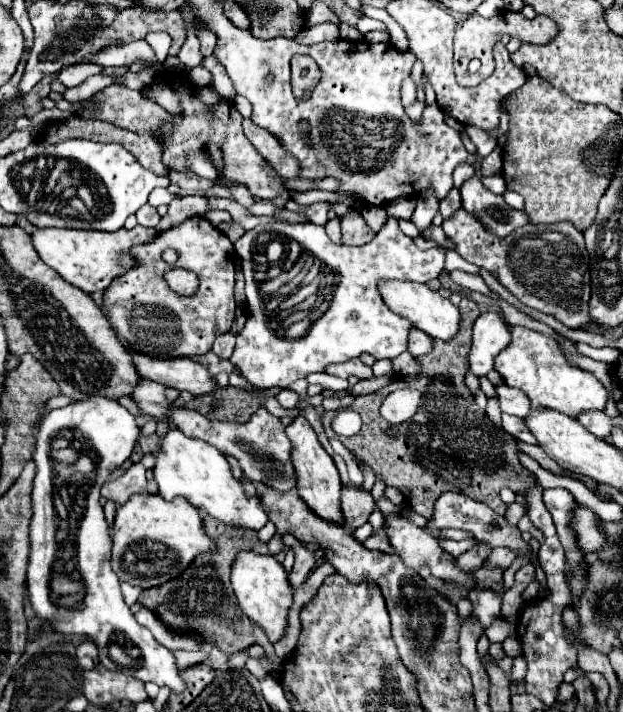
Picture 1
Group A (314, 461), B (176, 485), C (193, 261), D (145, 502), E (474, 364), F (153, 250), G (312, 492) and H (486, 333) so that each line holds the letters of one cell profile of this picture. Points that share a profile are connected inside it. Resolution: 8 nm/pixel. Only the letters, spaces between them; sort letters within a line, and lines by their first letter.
A G
B
C F
D
E H

